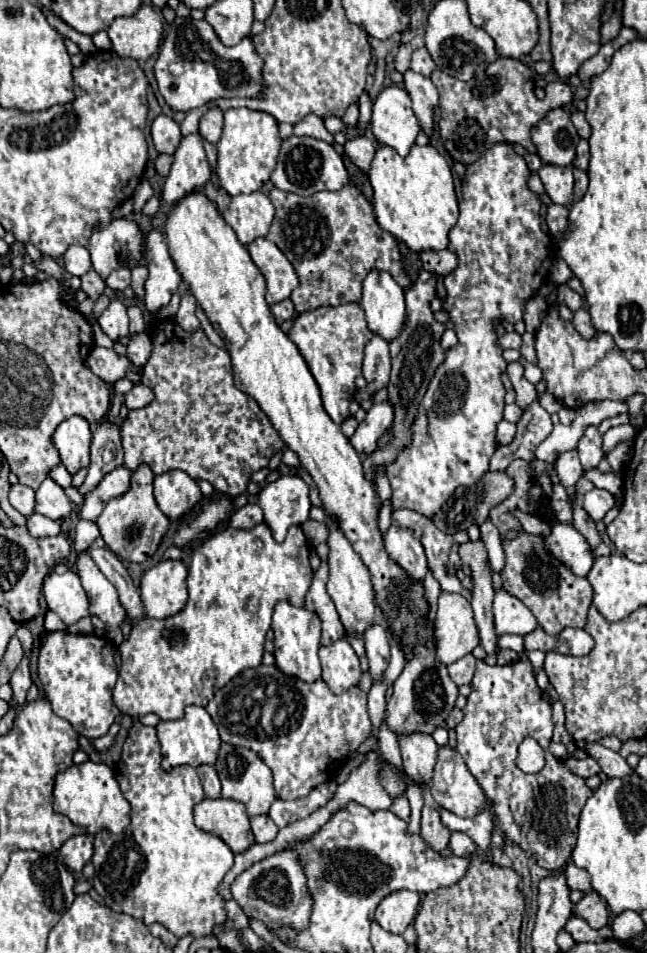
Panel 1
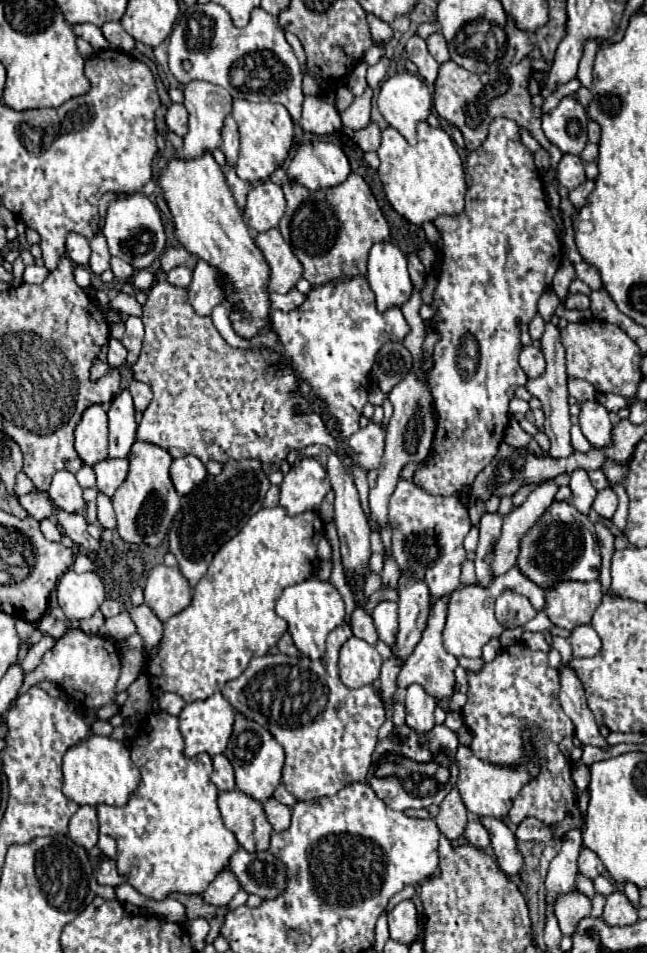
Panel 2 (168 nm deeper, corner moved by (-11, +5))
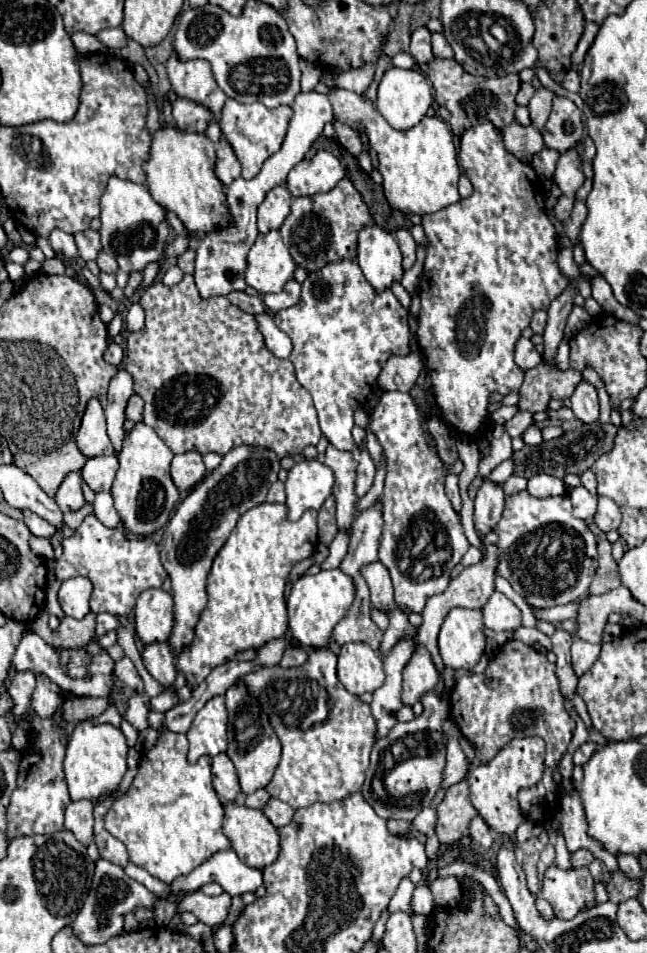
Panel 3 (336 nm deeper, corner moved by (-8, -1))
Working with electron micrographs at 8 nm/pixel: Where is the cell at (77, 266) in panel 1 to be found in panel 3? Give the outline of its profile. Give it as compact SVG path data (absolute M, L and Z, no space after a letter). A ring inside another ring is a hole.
M55 229L55 231L51 231L51 235L49 235L49 243L51 243L51 247L53 247L53 251L55 251L57 255L63 255L63 257L67 257L67 259L75 259L75 257L77 257L77 247L75 247L73 235Z

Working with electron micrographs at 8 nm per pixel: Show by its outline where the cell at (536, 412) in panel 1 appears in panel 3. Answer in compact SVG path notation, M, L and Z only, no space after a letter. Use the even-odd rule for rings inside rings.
M517 411L503 427L511 437L521 437L523 431L533 423L533 417L529 411Z

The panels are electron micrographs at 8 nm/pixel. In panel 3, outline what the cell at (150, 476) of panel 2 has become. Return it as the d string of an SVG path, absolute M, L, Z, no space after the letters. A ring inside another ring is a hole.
M139 421L125 435L123 449L117 457L119 457L119 471L115 475L111 489L115 509L119 511L123 525L131 533L135 533L137 537L147 537L169 521L171 509L179 501L179 491L169 475L169 463L173 459L173 451L159 439L159 435L151 427Z

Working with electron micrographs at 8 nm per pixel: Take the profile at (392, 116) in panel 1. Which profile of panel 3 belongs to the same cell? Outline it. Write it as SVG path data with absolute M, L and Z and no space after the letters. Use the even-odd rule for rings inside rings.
M391 67L385 71L381 83L379 83L379 91L377 91L377 109L379 113L385 117L385 121L395 127L395 129L411 129L413 125L417 125L427 109L431 107L433 95L431 95L431 85L425 79L425 75L421 71L415 69L399 69L399 67Z

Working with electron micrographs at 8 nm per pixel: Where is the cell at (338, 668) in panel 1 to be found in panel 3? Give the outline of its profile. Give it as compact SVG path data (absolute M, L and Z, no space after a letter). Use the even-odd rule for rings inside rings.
M345 643L339 653L337 677L343 683L343 687L353 695L361 695L365 691L373 693L375 689L379 689L383 685L383 679L385 679L383 661L371 647L367 647L367 643Z

